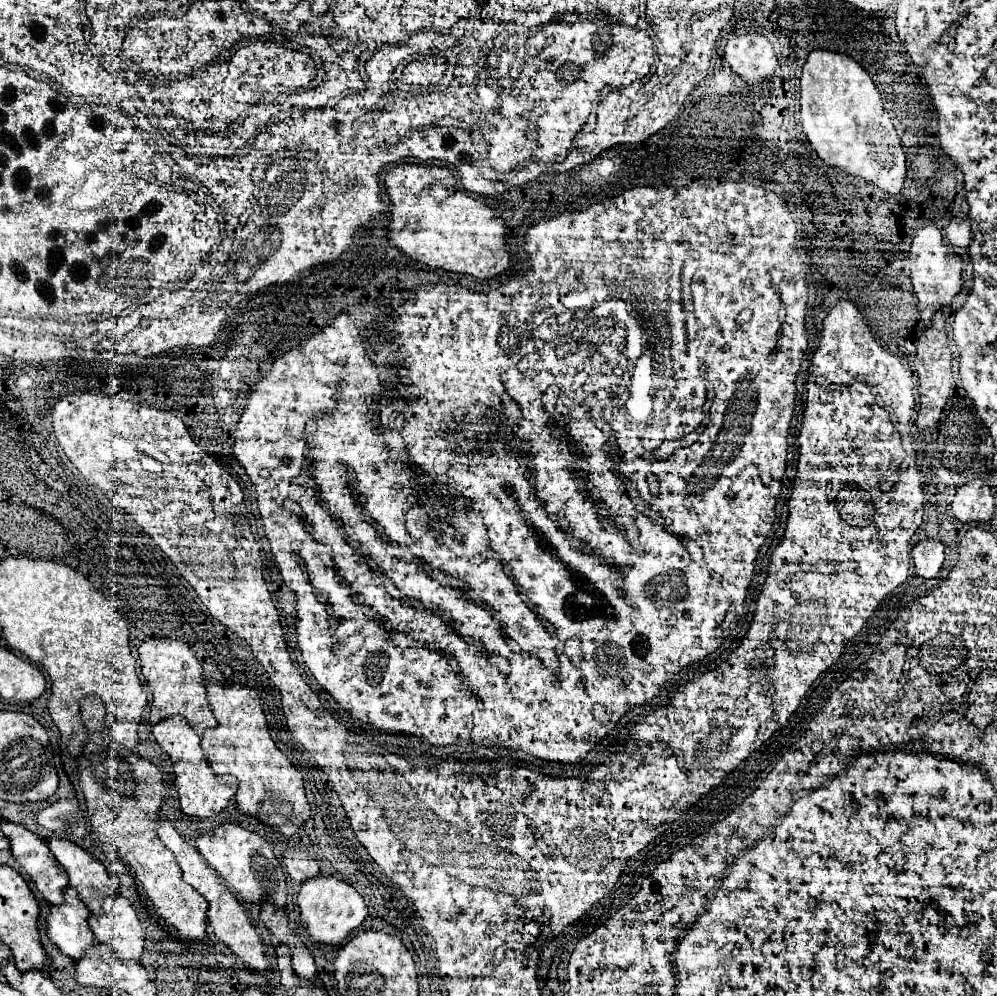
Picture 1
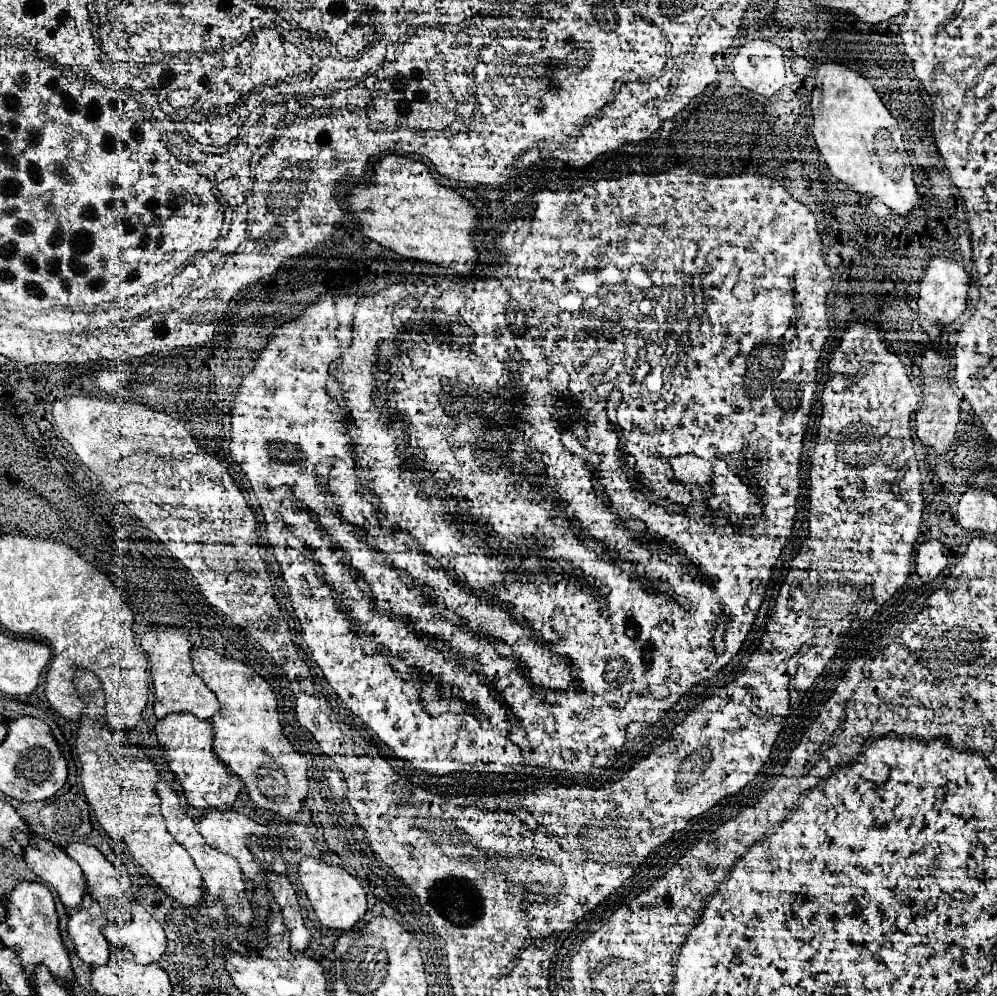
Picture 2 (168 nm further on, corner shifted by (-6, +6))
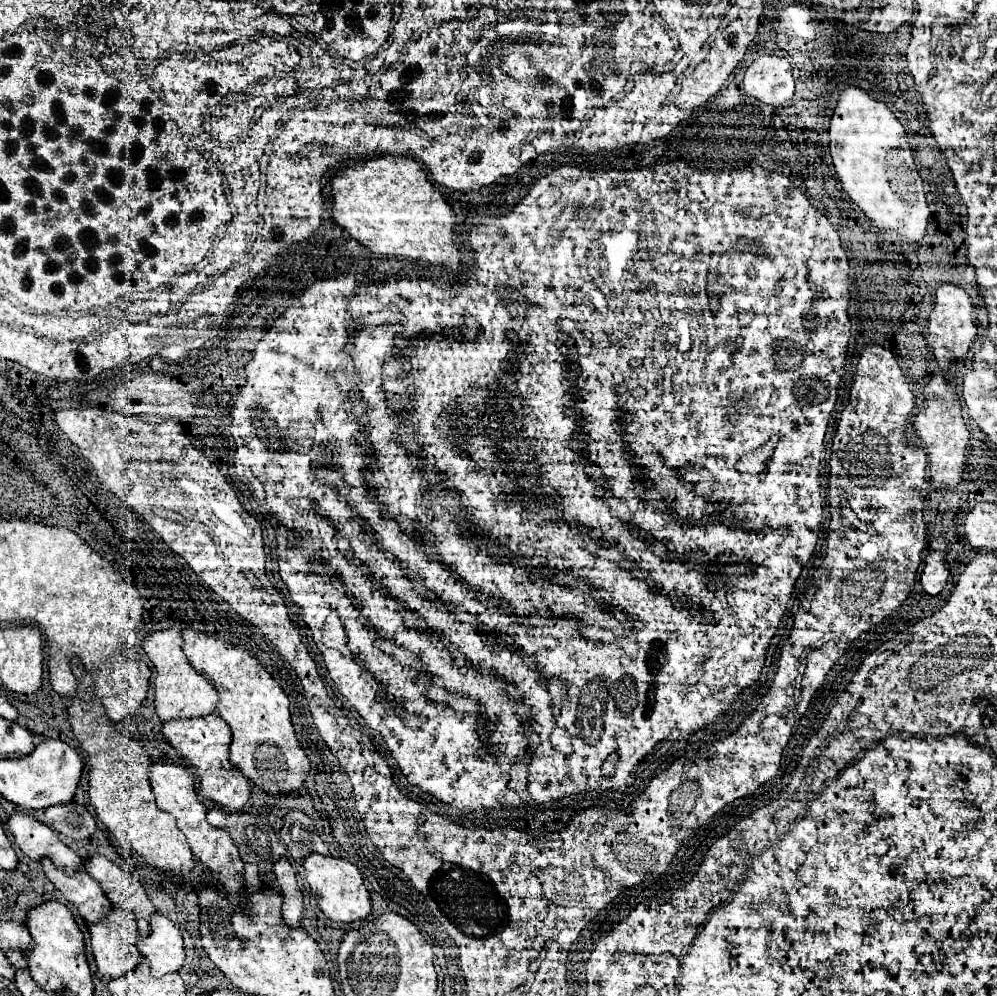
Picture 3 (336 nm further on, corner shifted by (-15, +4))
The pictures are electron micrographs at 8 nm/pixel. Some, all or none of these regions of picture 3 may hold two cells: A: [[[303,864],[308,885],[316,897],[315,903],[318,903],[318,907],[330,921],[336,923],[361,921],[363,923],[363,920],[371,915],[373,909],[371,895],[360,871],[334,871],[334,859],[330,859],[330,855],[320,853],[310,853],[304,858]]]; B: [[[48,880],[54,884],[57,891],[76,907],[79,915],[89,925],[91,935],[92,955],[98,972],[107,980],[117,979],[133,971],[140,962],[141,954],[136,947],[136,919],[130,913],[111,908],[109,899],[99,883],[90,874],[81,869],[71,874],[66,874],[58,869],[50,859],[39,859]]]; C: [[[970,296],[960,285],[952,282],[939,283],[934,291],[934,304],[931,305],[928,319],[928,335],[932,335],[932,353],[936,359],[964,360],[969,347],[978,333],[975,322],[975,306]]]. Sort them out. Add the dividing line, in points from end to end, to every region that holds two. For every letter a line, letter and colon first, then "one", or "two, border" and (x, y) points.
A: one
B: two, border (110, 908), (104, 912), (104, 917), (98, 922), (88, 924)
C: one

